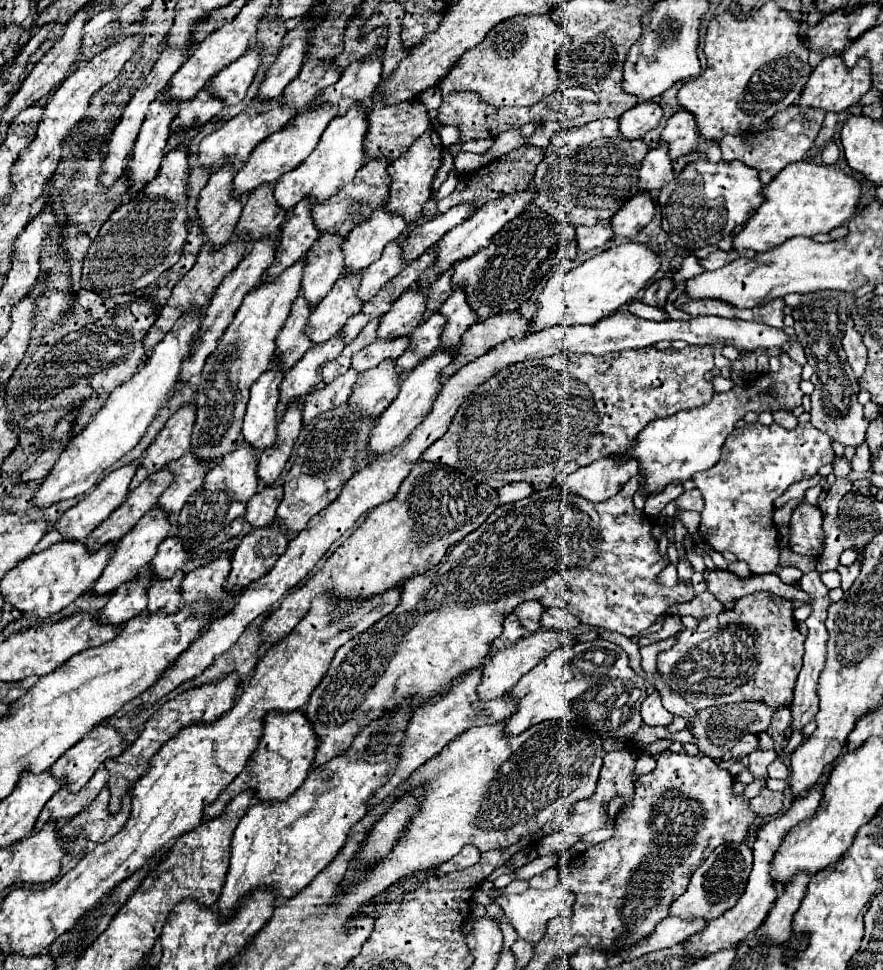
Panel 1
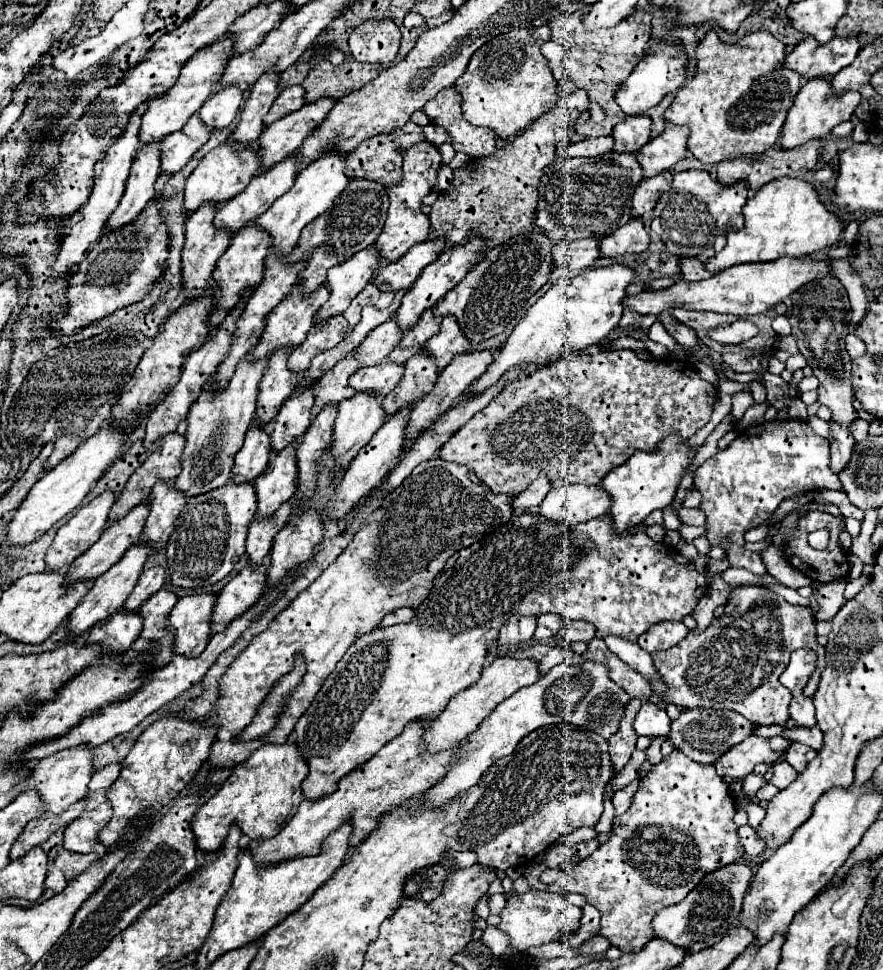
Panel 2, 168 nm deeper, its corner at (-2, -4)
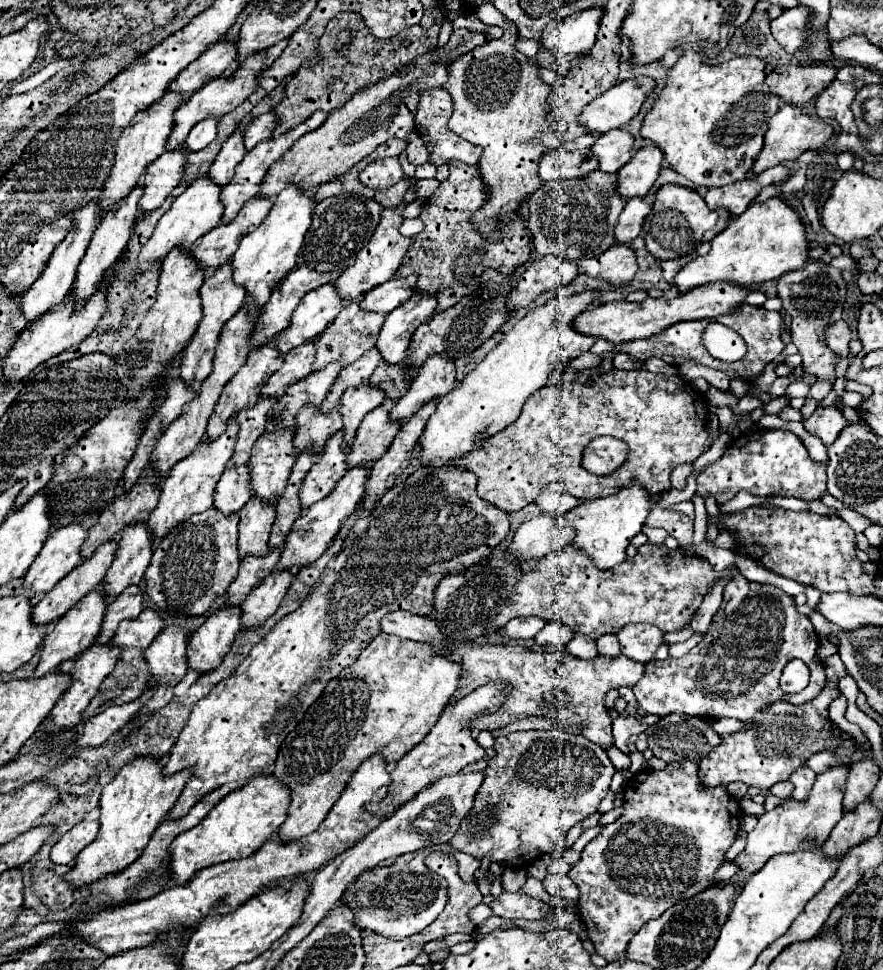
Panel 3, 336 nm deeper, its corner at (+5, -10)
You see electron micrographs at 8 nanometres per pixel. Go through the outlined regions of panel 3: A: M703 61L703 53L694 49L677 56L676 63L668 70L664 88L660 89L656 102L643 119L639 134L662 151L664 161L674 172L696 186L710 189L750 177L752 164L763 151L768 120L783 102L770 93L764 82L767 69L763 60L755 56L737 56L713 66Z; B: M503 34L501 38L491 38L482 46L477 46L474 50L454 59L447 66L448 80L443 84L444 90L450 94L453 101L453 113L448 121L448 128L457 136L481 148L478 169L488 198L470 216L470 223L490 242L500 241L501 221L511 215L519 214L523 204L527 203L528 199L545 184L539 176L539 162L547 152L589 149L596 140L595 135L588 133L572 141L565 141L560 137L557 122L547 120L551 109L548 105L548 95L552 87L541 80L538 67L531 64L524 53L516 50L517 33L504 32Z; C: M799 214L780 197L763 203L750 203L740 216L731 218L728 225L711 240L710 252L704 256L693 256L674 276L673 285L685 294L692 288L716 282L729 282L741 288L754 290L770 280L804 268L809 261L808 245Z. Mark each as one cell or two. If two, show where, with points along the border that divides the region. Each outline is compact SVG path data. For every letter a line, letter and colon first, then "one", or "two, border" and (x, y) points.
A: one
B: one
C: one

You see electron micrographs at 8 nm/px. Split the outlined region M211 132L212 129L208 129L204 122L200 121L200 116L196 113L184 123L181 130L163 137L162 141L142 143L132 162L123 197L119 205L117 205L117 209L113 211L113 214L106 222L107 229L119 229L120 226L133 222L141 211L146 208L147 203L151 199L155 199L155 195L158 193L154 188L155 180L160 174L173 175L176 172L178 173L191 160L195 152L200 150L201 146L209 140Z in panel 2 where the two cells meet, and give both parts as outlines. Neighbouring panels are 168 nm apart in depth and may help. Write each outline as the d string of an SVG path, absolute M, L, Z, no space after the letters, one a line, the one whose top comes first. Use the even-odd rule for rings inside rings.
M196 113L184 123L181 130L163 137L160 173L165 175L178 173L191 160L195 152L200 150L201 146L209 140L211 132L212 129L208 129Z
M162 141L144 142L132 162L123 197L107 220L107 229L115 230L133 222L147 203L155 199L155 180L160 176Z

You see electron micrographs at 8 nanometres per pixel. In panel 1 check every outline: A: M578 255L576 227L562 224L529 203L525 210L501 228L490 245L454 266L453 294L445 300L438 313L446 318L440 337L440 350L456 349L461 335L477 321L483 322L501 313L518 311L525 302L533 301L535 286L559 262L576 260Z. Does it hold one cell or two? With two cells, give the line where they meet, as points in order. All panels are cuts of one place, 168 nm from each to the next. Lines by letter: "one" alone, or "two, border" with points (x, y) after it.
A: two, border (454, 289), (459, 288), (462, 291), (466, 303), (478, 320)

